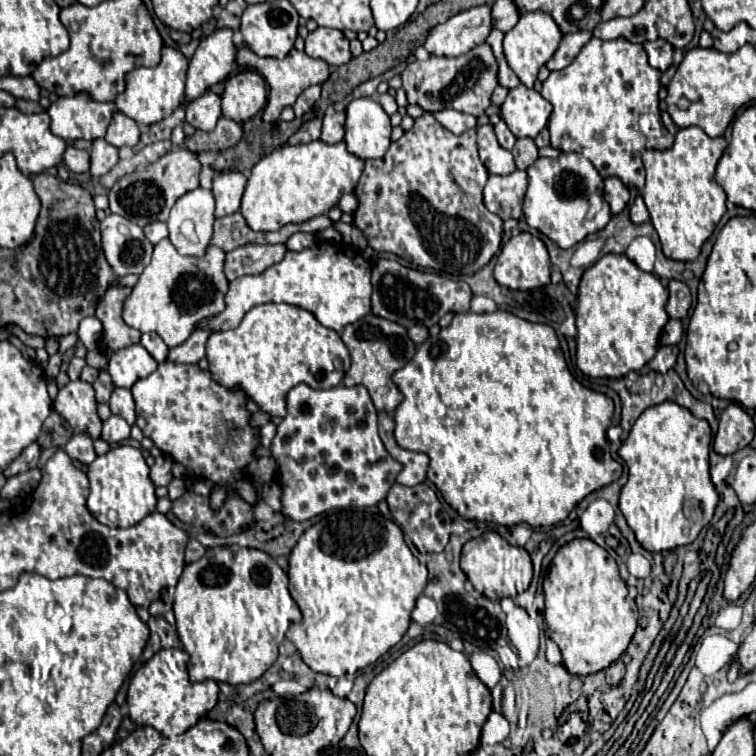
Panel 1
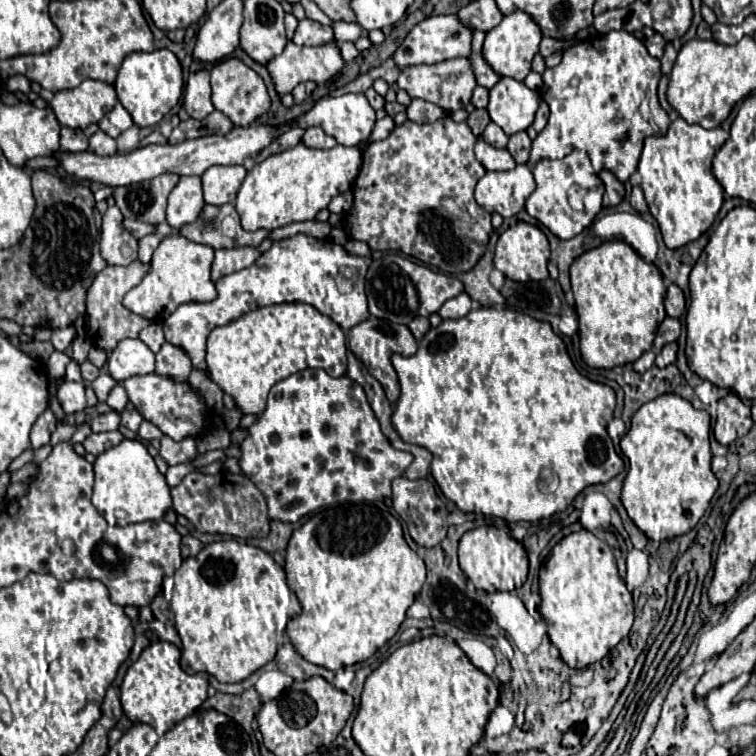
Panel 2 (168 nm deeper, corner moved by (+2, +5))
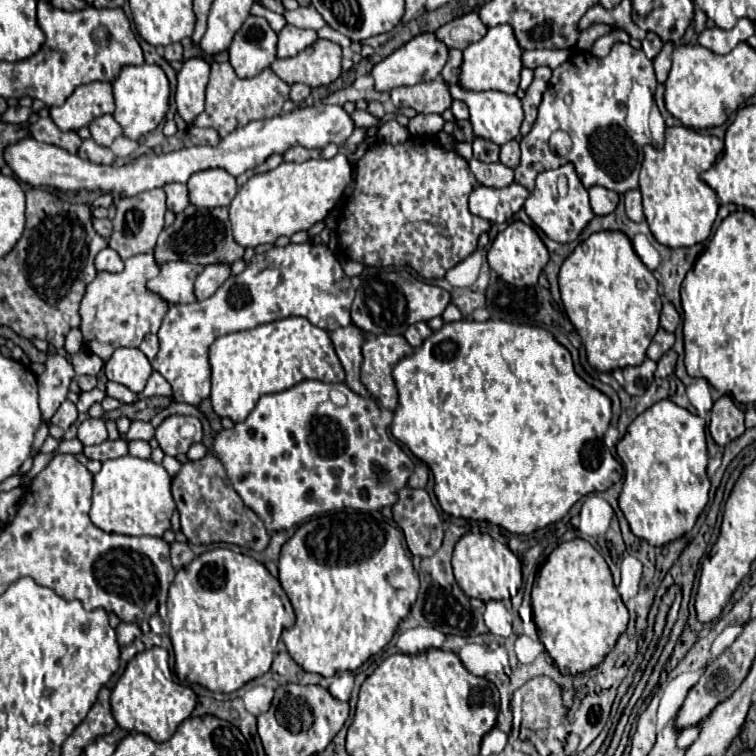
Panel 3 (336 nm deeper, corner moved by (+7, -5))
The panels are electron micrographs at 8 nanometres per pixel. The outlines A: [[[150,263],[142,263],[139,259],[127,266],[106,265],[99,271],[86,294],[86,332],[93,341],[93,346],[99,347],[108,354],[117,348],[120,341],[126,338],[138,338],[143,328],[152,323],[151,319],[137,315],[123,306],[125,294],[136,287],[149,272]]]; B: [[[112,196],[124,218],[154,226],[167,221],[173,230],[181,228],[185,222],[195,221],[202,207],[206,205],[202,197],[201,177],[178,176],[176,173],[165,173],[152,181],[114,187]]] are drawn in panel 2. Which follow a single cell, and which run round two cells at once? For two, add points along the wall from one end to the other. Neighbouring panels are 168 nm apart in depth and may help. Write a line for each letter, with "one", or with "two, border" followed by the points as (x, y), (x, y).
A: one
B: two, border (180, 176), (167, 195), (166, 220)

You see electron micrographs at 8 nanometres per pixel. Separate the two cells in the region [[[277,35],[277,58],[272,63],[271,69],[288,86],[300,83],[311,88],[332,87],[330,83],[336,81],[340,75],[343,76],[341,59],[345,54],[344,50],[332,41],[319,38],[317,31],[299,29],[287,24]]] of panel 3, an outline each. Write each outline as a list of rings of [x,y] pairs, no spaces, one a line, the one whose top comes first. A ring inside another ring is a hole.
[[[287,24],[278,35],[277,58],[292,58],[318,41],[319,35],[313,29],[299,29]]]
[[[318,38],[316,43],[298,53],[292,58],[276,58],[272,63],[271,69],[274,74],[287,83],[288,86],[294,84],[308,85],[308,87],[332,87],[330,83],[336,81],[338,77],[343,76],[341,70],[341,59],[343,59],[345,52],[336,43],[328,41],[327,39]]]

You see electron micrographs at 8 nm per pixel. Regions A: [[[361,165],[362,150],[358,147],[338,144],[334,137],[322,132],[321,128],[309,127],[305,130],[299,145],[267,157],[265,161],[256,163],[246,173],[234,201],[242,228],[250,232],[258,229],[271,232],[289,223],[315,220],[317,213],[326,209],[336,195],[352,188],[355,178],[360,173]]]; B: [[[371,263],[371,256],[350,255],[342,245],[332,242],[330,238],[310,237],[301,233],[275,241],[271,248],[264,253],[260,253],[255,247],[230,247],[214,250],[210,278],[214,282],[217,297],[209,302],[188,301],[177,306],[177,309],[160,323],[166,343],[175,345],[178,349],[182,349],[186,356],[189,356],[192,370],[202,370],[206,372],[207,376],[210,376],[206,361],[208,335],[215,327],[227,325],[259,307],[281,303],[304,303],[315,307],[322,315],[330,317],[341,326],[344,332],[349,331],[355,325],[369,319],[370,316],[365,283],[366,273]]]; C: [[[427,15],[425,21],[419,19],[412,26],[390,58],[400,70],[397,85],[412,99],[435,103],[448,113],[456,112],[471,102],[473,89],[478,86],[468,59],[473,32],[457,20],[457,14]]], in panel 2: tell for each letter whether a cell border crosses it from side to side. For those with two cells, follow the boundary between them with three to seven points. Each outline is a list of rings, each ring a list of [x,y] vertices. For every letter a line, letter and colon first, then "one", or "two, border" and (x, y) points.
A: two, border (301, 144), (310, 148), (324, 149), (338, 144)
B: two, border (260, 253), (251, 264), (224, 274), (214, 282)
C: two, border (467, 58), (456, 56), (433, 64), (405, 66), (400, 70)

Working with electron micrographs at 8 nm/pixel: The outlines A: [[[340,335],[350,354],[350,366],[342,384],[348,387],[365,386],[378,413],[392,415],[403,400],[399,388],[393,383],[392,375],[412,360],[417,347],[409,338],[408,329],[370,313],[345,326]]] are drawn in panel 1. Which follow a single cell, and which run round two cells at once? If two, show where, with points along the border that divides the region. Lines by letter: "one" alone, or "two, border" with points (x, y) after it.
A: one

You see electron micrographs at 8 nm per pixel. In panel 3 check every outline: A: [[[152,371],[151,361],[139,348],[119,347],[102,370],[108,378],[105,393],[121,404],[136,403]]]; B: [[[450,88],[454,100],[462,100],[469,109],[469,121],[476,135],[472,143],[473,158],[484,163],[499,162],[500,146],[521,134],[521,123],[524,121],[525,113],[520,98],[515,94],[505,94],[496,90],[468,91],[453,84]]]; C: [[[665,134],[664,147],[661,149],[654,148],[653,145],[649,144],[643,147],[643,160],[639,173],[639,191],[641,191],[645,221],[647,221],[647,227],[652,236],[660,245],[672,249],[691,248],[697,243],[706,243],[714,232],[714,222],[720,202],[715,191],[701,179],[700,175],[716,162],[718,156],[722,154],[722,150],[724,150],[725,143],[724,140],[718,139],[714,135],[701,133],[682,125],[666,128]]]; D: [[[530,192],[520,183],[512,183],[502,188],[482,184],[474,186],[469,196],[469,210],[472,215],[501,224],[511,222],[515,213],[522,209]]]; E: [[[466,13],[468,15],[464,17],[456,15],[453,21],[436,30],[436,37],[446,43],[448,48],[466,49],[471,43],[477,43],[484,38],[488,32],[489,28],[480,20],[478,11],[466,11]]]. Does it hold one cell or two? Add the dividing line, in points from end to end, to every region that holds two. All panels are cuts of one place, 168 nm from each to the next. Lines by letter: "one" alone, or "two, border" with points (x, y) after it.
A: two, border (108, 382), (114, 381), (124, 384), (139, 395)
B: two, border (476, 137), (479, 136), (491, 140), (499, 146)
C: one
D: one
E: one

